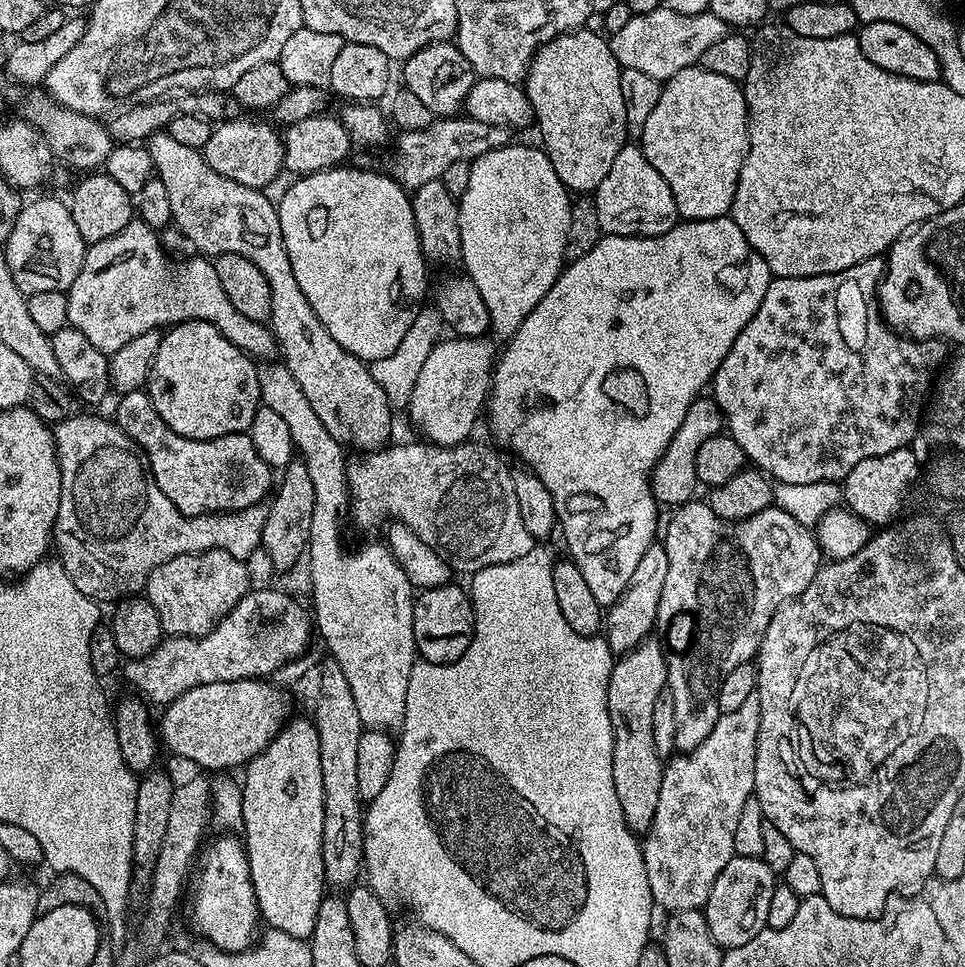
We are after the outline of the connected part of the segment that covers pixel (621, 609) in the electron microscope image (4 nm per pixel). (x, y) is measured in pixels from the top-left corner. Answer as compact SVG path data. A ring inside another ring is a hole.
M653 542L646 554L642 554L630 582L626 582L626 590L622 590L622 594L613 604L607 605L602 635L608 641L608 648L613 654L633 652L642 641L653 635L658 602L662 602L662 586L666 583L666 573L669 570L670 558L666 558L663 543Z

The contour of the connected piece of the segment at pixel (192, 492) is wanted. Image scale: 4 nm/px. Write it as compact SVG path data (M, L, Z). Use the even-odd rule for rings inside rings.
M147 391L126 392L119 399L114 423L139 446L154 482L158 482L158 490L182 514L207 516L210 512L237 512L261 503L263 496L269 495L274 484L273 469L258 458L258 450L254 450L254 442L247 434L235 432L213 440L186 438L162 422L162 414L154 410Z

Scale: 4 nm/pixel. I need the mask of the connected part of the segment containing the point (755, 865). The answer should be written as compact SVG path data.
M734 855L726 866L722 866L722 874L714 878L710 898L706 898L702 909L710 934L720 948L727 950L746 946L750 938L758 938L760 931L768 927L766 913L770 910L770 898L777 883L778 874L770 870L768 863L759 856Z

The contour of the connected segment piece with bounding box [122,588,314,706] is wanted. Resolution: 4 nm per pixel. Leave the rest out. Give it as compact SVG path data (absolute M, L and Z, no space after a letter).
M264 588L261 592L249 590L240 599L238 606L223 616L204 636L169 636L161 639L160 645L148 656L140 660L128 660L123 665L122 673L132 688L137 688L139 695L149 705L167 706L173 704L186 690L194 690L194 686L206 686L210 682L234 682L235 680L255 680L271 677L284 664L299 660L309 651L308 643L314 638L314 620L309 609L304 608L292 596L284 592L275 592L272 588Z

